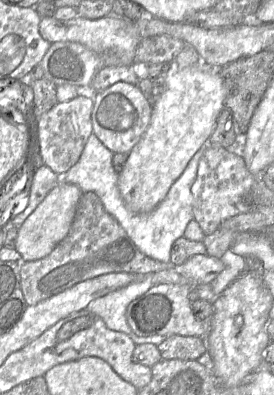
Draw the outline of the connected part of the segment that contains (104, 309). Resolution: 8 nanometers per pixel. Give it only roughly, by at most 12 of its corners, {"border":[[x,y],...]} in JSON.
{"border":[[141,279],[91,301],[86,309],[135,344],[167,337],[135,334],[126,319],[131,301],[154,283]]}

